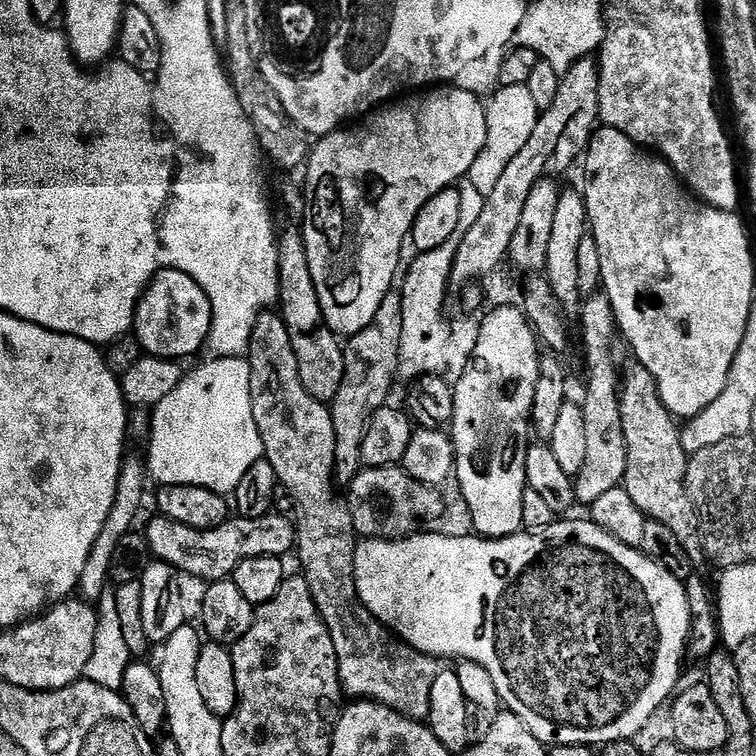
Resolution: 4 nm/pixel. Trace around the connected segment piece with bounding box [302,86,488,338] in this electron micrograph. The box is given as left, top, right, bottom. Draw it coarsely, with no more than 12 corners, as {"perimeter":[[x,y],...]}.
{"perimeter":[[440,86],[319,137],[309,268],[340,338],[374,322],[418,214],[488,138]]}

